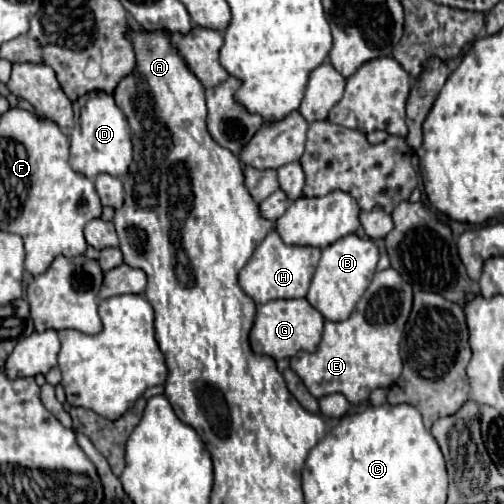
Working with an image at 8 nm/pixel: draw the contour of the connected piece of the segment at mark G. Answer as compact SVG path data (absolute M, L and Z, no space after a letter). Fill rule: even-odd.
M276 299L258 305L256 319L250 331L250 347L258 355L268 355L274 361L294 357L298 351L316 351L322 339L324 317L306 299Z

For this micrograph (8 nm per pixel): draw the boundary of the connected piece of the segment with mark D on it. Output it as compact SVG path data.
M104 91L90 93L86 103L80 107L80 115L70 135L72 169L86 175L88 179L94 179L100 173L122 177L128 171L130 163L132 163L132 141L124 113L116 107L112 95Z

